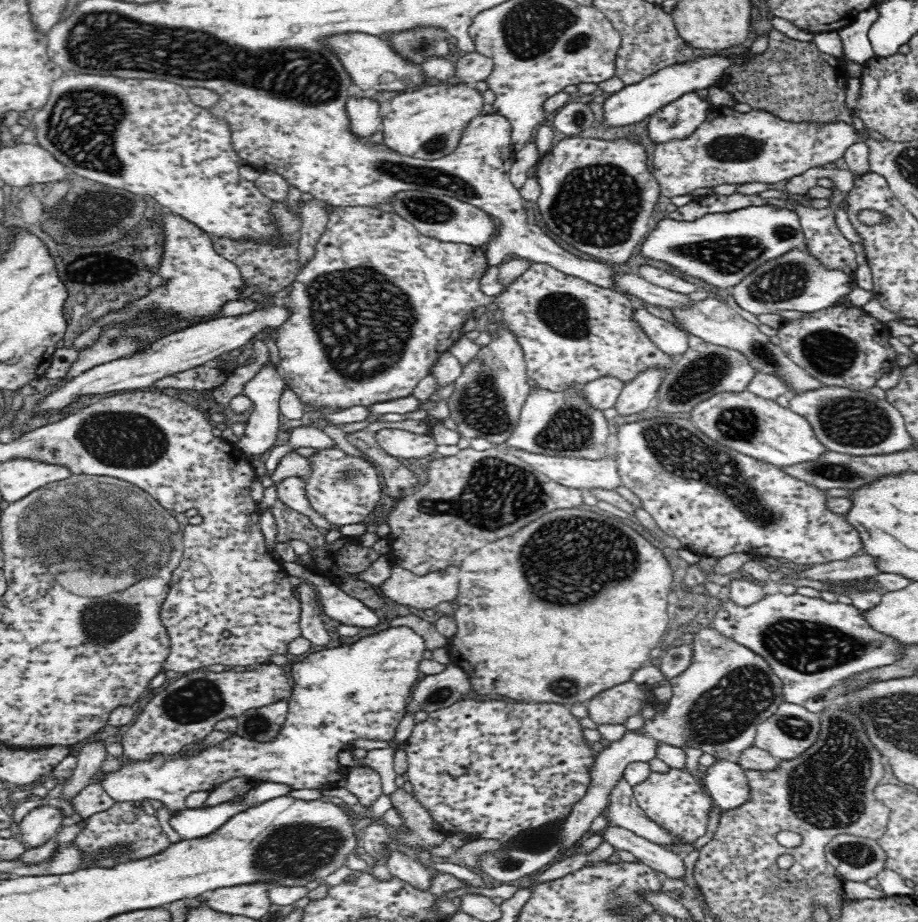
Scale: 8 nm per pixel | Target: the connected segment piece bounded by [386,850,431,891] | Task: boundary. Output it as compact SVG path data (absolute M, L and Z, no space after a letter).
M389 851L387 853L386 866L396 878L408 882L414 888L423 888L424 891L430 886L430 869L416 862L412 856L402 851Z

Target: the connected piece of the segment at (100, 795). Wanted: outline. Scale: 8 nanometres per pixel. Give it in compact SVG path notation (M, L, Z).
M90 783L76 794L72 794L72 798L68 798L68 803L83 819L87 819L114 806L115 800L106 794L100 783Z

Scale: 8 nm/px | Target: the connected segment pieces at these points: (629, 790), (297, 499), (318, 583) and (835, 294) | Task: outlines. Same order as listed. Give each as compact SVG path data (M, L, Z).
M621 777L611 790L609 802L600 815L605 817L609 825L630 830L655 844L677 844L662 827L642 811L634 797L633 787L626 783L624 777Z
M288 477L277 486L278 499L300 514L306 515L319 529L330 528L330 523L308 501L304 491L304 479Z
M284 561L281 565L290 576L297 576L320 592L319 604L324 615L342 624L361 628L370 628L380 624L380 616L373 609L364 605L360 599L346 594L338 585L316 570L300 565L300 563Z
M792 248L786 254L778 258L770 258L758 268L746 274L736 286L728 287L728 292L734 296L738 306L751 314L774 314L776 310L798 310L801 313L812 313L818 310L827 309L839 304L840 300L847 296L857 287L855 279L839 268L828 268L823 266L807 248Z

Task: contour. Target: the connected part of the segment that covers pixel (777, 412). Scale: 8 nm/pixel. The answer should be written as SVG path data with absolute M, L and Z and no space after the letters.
M747 389L718 392L704 402L698 402L685 417L712 440L777 467L814 460L827 450L814 435L808 419Z

